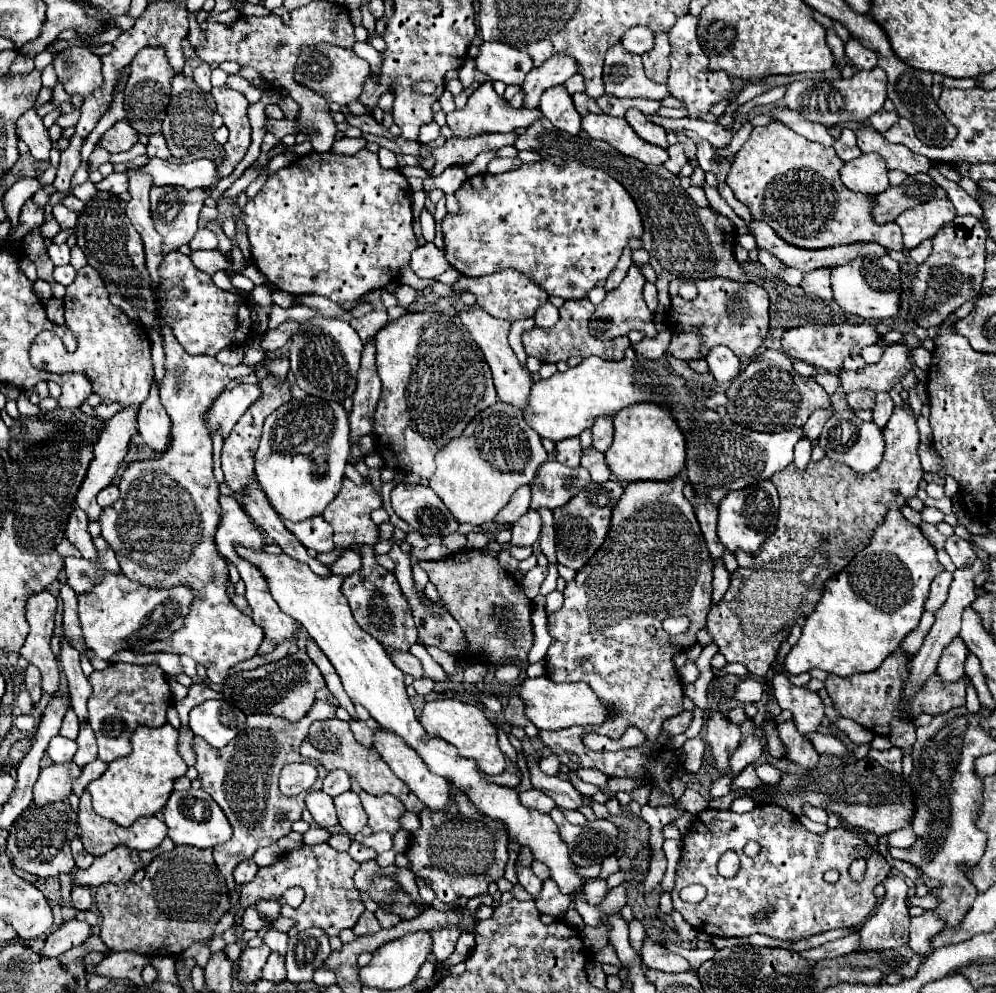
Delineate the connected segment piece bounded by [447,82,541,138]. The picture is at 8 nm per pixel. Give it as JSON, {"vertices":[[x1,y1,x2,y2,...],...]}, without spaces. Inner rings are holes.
{"vertices":[[491,82,481,84,467,100,465,108,455,110,451,114,447,114,447,126,453,130,455,138,473,138,479,134,497,134,497,132,513,132,517,128,527,128,529,124,533,124,533,120,537,120,537,116,541,116,541,112,535,110,527,110,527,108,511,108,503,96,499,96]]}

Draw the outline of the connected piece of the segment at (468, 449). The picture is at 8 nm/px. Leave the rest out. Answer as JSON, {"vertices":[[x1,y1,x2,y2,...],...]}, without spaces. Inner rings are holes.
{"vertices":[[499,400,479,412,461,436,449,440,449,444,435,454,437,470,429,478,429,488,445,502,459,524,469,522,483,526,497,516,519,486,535,480,545,460,547,452,541,446,541,438,525,422,521,410]]}

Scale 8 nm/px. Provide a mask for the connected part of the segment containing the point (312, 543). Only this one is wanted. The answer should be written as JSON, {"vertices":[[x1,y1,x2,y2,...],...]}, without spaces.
{"vertices":[[313,516,303,522,281,520,283,526,305,546,317,552,333,552,333,528,323,516]]}

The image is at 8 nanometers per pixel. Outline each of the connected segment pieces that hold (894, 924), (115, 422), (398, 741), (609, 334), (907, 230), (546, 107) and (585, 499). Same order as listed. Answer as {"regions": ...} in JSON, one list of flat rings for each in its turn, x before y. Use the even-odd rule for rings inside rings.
{"regions":[[[889,876,885,882,885,898,877,912,863,924,857,952,881,952,899,948,909,940,909,910,905,906,907,884]],[[123,408,111,420,105,422,105,430,103,430,99,442,95,444,95,460,89,466,85,484,81,484,81,490,77,494,77,506,89,514,89,520,97,520,101,516,101,506,97,504,97,494,103,488,107,488,113,482,113,478,117,476,117,470,129,452,129,442,135,432,137,432,137,408]],[[377,728,373,732,373,746,377,748,377,752,381,754,381,758,389,764,389,768,411,788,411,792,431,810,441,810,445,806,449,806,449,782,441,776,435,776,429,772,429,768,425,766,425,762,421,760,421,756,417,756,417,752,413,752,413,748,409,748,403,738,399,738,397,734,385,730,385,728]],[[631,266,625,280,619,284,619,288,607,292,605,300,595,308,595,312,589,320,589,332,599,340,613,340,617,336,625,336,631,330,641,330,641,332,645,332,645,336,655,338,657,330,653,326,653,314,649,312,649,308,643,300,643,292,641,292,643,284,645,284,645,278,643,278,641,270,637,266]],[[935,198,915,208,903,212,895,222,903,232,903,244,907,250,919,246,923,240,933,238,937,230,955,218,955,208,951,200]],[[563,86,549,88,549,92,541,96,539,110,557,130,563,130,571,136,581,132,581,114,573,108,573,100]],[[609,480,603,484,589,482,569,504,555,508,555,538,557,538,557,562,571,568,579,570,585,566,585,562,593,556,593,552,603,544,607,530,609,530,609,516,611,510,615,508,617,500,621,498,623,484,617,480]]]}

